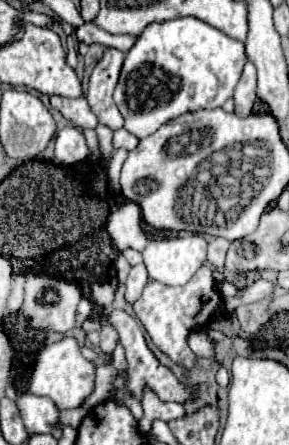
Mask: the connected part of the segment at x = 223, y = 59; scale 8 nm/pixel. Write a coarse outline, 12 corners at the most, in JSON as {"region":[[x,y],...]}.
{"region":[[196,17],[148,25],[114,91],[142,139],[222,107],[244,43]]}

